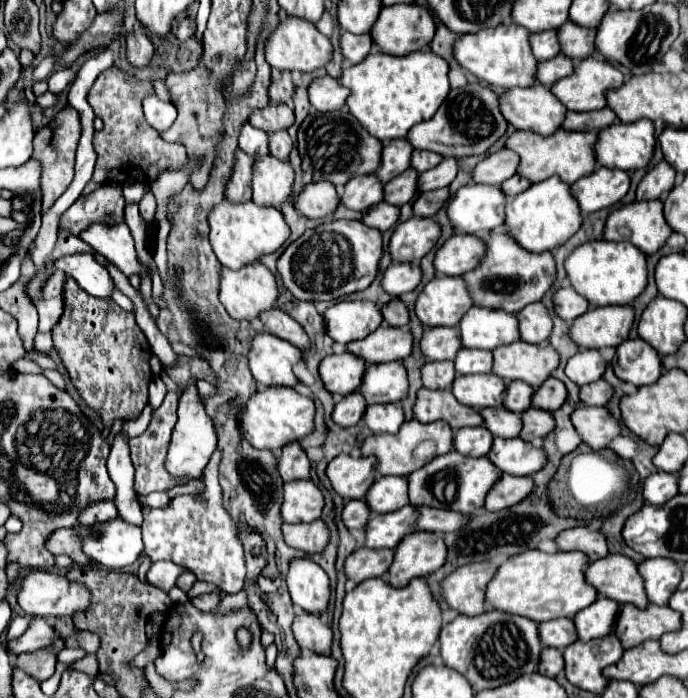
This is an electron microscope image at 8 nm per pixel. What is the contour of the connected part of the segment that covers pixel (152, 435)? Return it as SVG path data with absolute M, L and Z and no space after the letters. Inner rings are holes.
M169 392L161 404L161 408L157 408L153 412L153 418L151 418L151 424L149 428L137 436L137 438L131 438L129 440L129 448L131 448L131 460L133 460L133 466L135 466L135 492L141 494L141 496L147 496L155 490L167 490L171 486L175 486L175 478L171 478L165 470L165 456L167 456L167 446L169 446L169 440L171 440L171 430L177 422L177 394L175 392Z

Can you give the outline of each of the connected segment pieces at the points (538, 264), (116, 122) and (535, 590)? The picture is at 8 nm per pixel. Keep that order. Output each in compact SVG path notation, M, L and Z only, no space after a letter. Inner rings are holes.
M491 234L485 240L485 256L477 268L461 276L467 284L475 306L501 308L511 314L523 310L531 302L539 302L555 280L555 260L551 252L533 254L523 250L507 234Z
M109 68L109 70L105 70L105 72L101 72L97 76L95 84L91 86L91 90L87 94L87 101L95 115L100 117L104 123L101 132L95 132L95 136L93 136L93 146L95 146L95 152L97 152L97 164L95 164L95 172L93 172L93 182L97 182L97 184L105 184L107 180L111 180L111 182L125 182L125 180L151 182L163 170L177 170L187 160L187 152L185 152L183 144L163 140L159 132L151 130L151 126L145 122L143 110L141 110L141 100L143 100L143 96L147 96L151 92L154 92L152 84L145 82L145 80L125 78L115 68Z
M527 550L515 558L505 560L497 568L493 580L487 584L485 602L493 610L525 616L537 624L561 616L573 618L579 610L587 608L597 598L595 588L589 586L583 576L587 562L587 556L581 552L545 554L539 550Z

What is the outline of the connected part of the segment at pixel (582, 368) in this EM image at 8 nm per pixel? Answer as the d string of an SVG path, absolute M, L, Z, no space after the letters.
M579 350L565 368L565 374L569 376L569 380L573 380L577 386L595 382L603 376L607 368L607 362L603 360L603 356L597 350Z

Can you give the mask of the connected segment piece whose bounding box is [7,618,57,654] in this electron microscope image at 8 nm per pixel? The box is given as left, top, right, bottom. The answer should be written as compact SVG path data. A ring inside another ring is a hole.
M33 618L29 630L19 636L17 640L7 642L7 650L11 654L21 654L21 652L33 652L37 648L47 648L51 642L57 638L55 630L51 624L47 624L43 618Z

